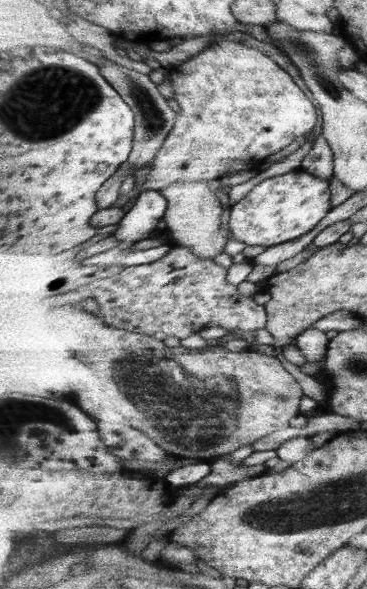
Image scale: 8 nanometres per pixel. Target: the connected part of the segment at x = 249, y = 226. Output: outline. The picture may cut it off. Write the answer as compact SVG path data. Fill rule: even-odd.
M295 169L267 178L232 208L234 239L268 248L299 240L311 233L334 210L332 183L308 171Z

